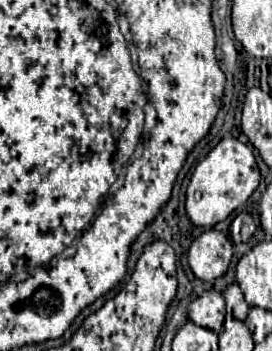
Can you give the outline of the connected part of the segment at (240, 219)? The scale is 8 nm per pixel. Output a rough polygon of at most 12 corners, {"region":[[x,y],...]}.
{"region":[[241,212],[231,223],[234,243],[247,242],[256,228],[251,214]]}

